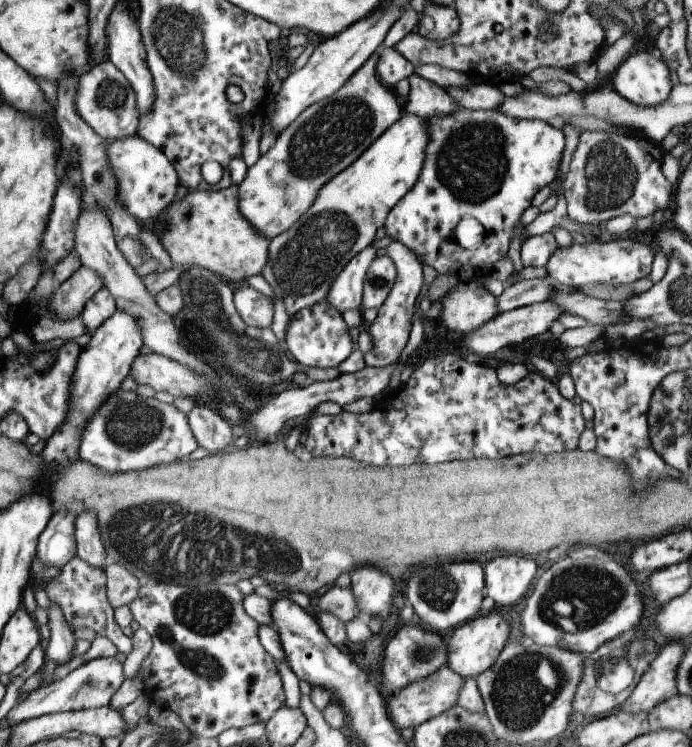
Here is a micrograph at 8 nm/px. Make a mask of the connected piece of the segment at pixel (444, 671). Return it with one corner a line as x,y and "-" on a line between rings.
447,665
439,667
428,677
407,683
398,691
384,694
386,712
393,726
400,731
402,728
415,728
422,722
429,720
451,708
457,700
459,687
462,686
464,678
455,674

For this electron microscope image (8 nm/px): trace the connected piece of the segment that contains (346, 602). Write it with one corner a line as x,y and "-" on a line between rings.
333,584
320,598
317,600
318,608
339,617
343,622
350,621
353,617
358,616
357,605
351,590
351,587
341,587

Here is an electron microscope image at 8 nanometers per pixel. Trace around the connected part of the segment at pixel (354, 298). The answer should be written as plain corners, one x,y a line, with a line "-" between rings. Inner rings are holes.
369,244
362,248
334,278
325,300
340,313
357,309
362,299
362,284
371,261
377,257
375,248

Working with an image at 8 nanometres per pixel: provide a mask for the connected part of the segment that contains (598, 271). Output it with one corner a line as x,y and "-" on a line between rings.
628,237
617,241
603,238
597,242
575,240
565,248
556,247
547,259
545,268
547,276
572,287
597,283
617,287
638,278
648,277
653,255
647,244
638,244

